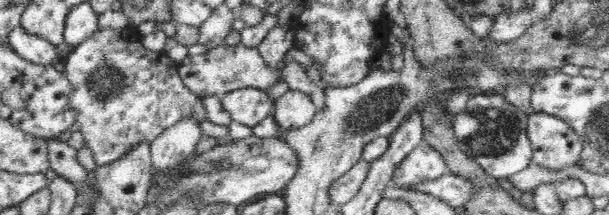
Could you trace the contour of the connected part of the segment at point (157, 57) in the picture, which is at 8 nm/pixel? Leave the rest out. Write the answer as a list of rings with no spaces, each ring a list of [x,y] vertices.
[[[135,27],[97,29],[83,44],[75,47],[66,60],[65,77],[75,85],[69,107],[77,111],[76,122],[84,136],[86,147],[92,150],[98,166],[115,162],[133,145],[149,143],[162,130],[173,126],[180,118],[191,117],[200,122],[206,117],[201,99],[185,86],[175,62],[165,52],[149,51]]]

